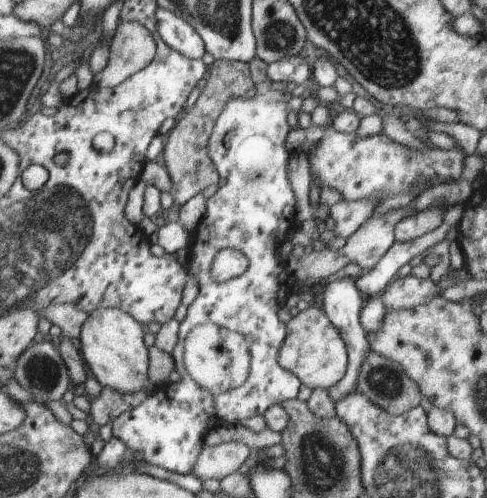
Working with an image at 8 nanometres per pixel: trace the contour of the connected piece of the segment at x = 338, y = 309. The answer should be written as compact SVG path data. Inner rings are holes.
M339 275L330 279L323 294L323 310L325 310L325 313L327 313L327 316L331 319L331 322L334 322L334 325L340 330L342 337L346 341L347 347L346 376L338 382L337 386L329 389L331 398L336 402L336 404L340 400L347 398L347 395L350 395L356 390L359 367L367 358L368 351L370 350L366 339L366 334L359 320L360 308L361 304L363 304L359 293L360 292L354 285L354 280Z

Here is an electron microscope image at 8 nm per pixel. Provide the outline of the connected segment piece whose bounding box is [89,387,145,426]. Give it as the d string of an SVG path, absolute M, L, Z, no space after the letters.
M105 387L97 399L89 400L91 420L99 426L105 426L109 422L113 424L114 420L121 416L121 413L139 406L144 399L145 397L139 393L124 395L115 389Z

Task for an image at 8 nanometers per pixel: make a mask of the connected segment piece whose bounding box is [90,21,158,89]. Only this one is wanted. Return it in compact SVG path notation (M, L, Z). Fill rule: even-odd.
M136 21L118 23L110 47L108 64L93 77L91 89L115 88L155 60L158 44L152 31Z

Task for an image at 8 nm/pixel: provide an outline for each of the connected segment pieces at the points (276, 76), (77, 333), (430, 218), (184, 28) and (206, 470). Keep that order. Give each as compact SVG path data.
M300 55L283 58L268 65L268 78L273 82L287 82L290 86L307 84L313 69Z
M51 303L38 313L59 326L63 337L69 337L77 343L82 335L84 324L90 319L90 313L82 311L73 303Z
M426 208L399 221L394 230L394 240L405 242L419 238L440 224L440 210L438 208Z
M164 8L158 9L156 17L160 35L173 50L188 59L203 58L203 54L208 52L202 35L186 19Z
M231 441L217 446L204 445L199 455L194 473L203 481L215 479L222 481L226 476L237 472L247 460L251 450L239 441Z

